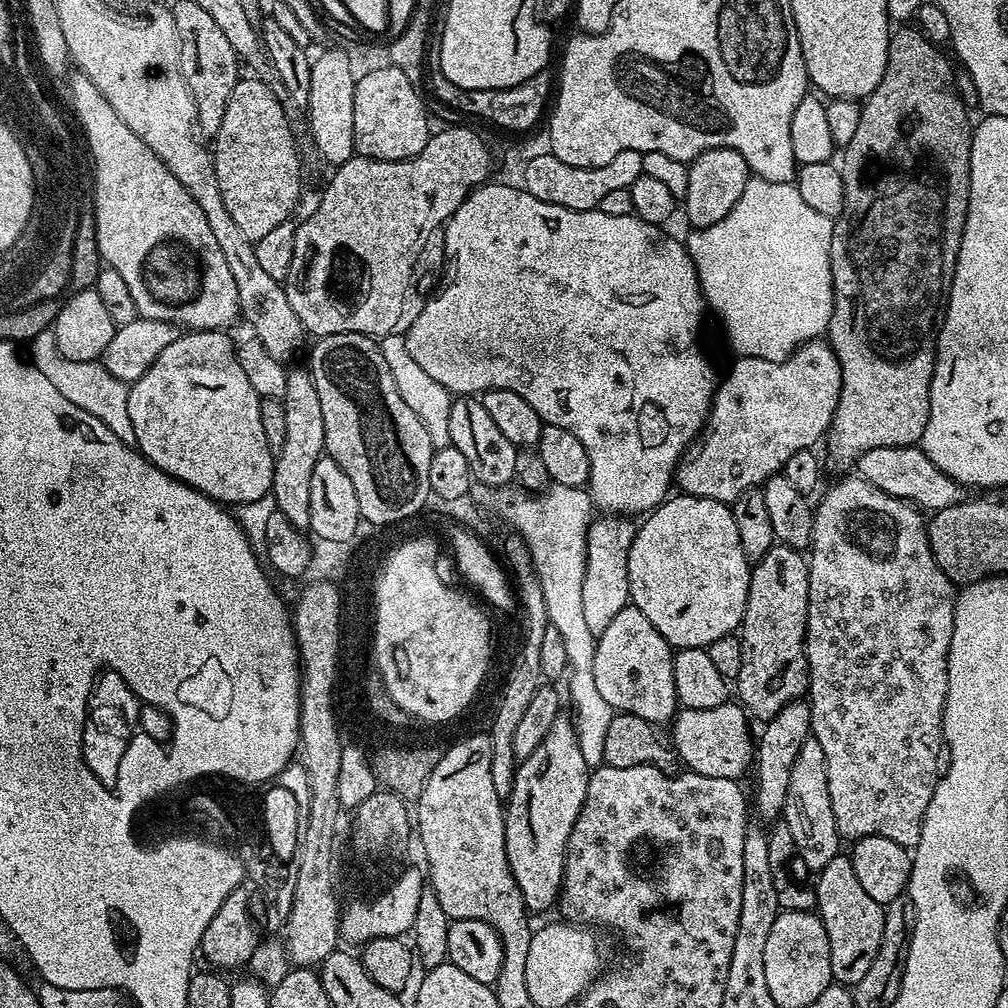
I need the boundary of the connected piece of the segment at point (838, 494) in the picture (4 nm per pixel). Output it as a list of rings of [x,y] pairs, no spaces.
[[[848,474],[845,480],[832,484],[828,493],[817,503],[812,518],[812,543],[808,561],[810,598],[808,625],[804,635],[804,649],[808,659],[808,691],[806,703],[812,710],[811,739],[822,746],[826,754],[826,782],[830,786],[830,806],[834,806],[834,822],[845,841],[855,842],[864,836],[881,836],[898,842],[898,846],[915,849],[922,834],[922,818],[930,798],[934,798],[936,782],[942,772],[942,745],[944,744],[944,703],[948,689],[948,651],[954,634],[957,585],[938,566],[928,541],[928,525],[921,509],[906,500],[899,500],[878,486],[870,486],[859,474]]]

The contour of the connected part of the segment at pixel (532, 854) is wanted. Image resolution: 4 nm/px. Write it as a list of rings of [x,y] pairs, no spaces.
[[[564,714],[558,716],[538,748],[529,757],[519,761],[512,793],[504,804],[504,837],[508,865],[529,913],[544,912],[551,904],[553,907],[557,903],[560,885],[564,882],[564,853],[568,850],[570,830],[574,830],[574,822],[586,798],[589,775],[588,763],[586,758],[582,758],[582,750],[578,747],[576,725]]]

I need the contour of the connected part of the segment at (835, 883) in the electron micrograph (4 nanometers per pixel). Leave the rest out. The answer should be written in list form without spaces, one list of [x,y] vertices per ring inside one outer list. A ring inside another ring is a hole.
[[[847,855],[834,857],[814,880],[816,908],[820,921],[826,926],[826,938],[830,938],[830,970],[837,985],[857,984],[874,962],[878,946],[882,946],[882,926],[885,905],[874,902],[866,890],[862,890],[854,875],[854,866]]]

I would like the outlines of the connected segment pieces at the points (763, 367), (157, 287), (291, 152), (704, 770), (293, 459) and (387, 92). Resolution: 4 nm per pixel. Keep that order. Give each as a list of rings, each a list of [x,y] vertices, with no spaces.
[[[817,338],[796,349],[791,356],[778,362],[766,358],[740,356],[728,373],[719,381],[708,421],[700,435],[689,444],[680,457],[674,473],[674,484],[683,495],[701,496],[731,505],[747,488],[758,488],[771,476],[783,469],[790,454],[798,450],[815,449],[816,443],[825,439],[834,410],[838,406],[838,394],[842,386],[842,374],[838,358],[832,353],[832,345]]]
[[[76,74],[72,80],[72,112],[82,136],[92,142],[91,152],[97,167],[96,237],[100,258],[107,267],[118,270],[126,286],[130,286],[137,317],[170,322],[184,330],[231,329],[240,316],[238,285],[210,231],[206,214],[198,210],[198,202],[190,198],[186,186],[170,174],[154,150],[150,150],[150,146],[146,146],[146,142],[142,142],[142,138],[138,138],[122,118],[118,118],[118,110],[106,102],[106,94],[102,94],[102,90],[98,90],[98,86],[83,74]]]
[[[251,79],[237,80],[230,102],[226,102],[222,126],[218,126],[214,137],[212,161],[230,218],[246,238],[255,242],[293,215],[300,200],[300,156],[296,153],[292,124],[284,113],[285,101],[277,98],[264,80]]]
[[[736,702],[713,706],[711,710],[680,708],[670,724],[670,744],[685,769],[710,778],[739,781],[740,775],[754,764],[754,732],[748,729],[748,720],[749,713]]]
[[[307,367],[292,368],[286,378],[286,390],[282,397],[286,410],[286,443],[275,457],[274,478],[271,496],[276,510],[283,514],[295,528],[304,530],[310,522],[310,477],[314,466],[325,455],[324,435],[326,426],[322,422],[322,401]]]
[[[385,66],[373,67],[365,76],[361,75],[354,90],[354,146],[355,155],[375,160],[409,160],[414,158],[428,144],[428,112],[424,100],[416,93],[417,85],[406,78],[402,70]]]

